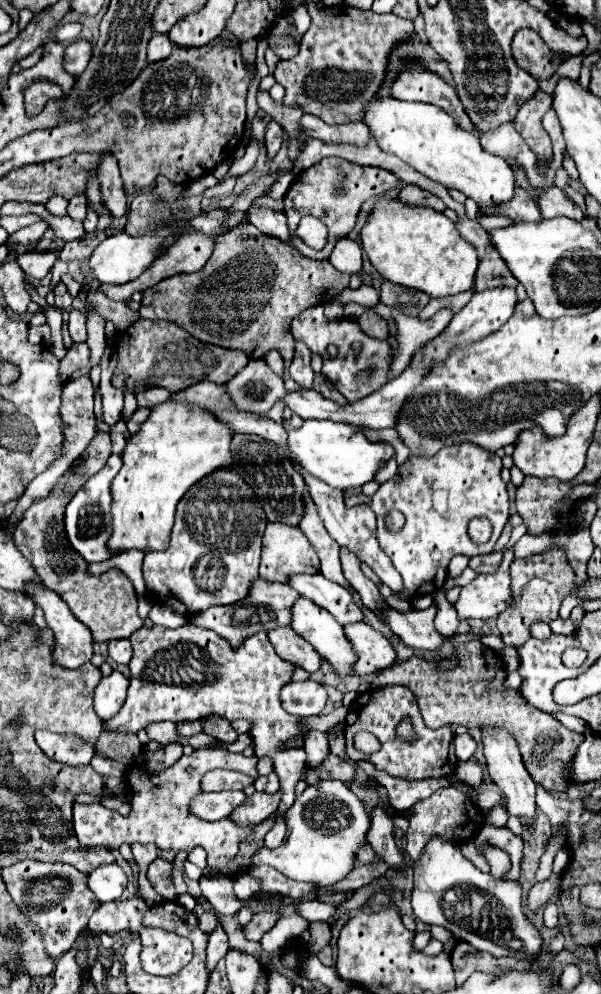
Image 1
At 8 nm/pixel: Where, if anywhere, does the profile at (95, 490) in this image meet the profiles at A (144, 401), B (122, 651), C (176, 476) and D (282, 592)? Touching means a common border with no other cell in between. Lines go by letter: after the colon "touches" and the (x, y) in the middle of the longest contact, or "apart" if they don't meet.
A: apart
B: apart
C: touches (111, 504)
D: apart

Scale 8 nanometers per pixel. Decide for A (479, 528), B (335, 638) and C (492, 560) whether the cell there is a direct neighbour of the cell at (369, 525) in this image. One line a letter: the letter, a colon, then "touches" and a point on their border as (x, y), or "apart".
A: apart
B: apart
C: apart

